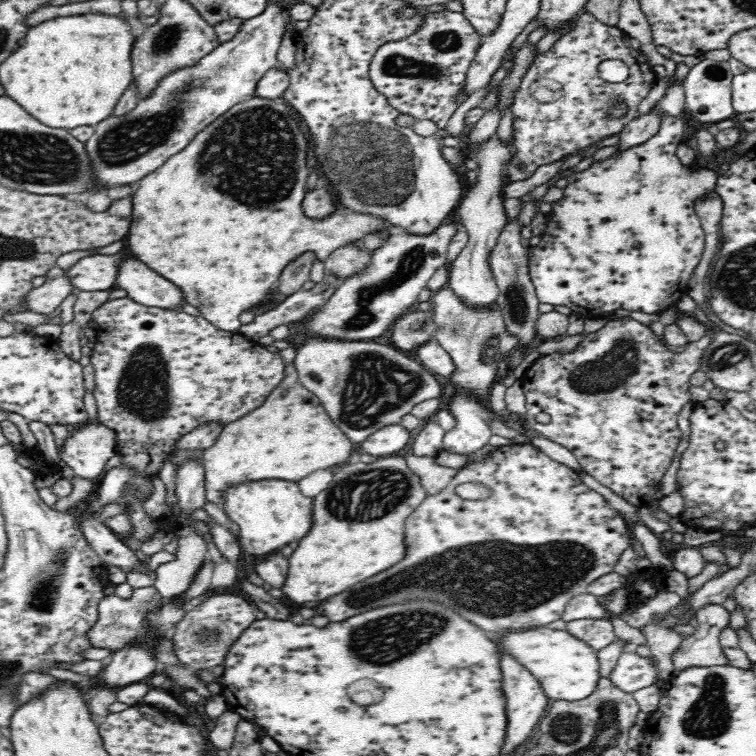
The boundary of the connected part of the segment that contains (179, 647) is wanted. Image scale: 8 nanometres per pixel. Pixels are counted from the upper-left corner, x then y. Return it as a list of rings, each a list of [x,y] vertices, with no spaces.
[[[234,594],[214,595],[191,608],[176,625],[175,634],[171,639],[178,661],[192,671],[203,673],[223,665],[234,642],[256,620],[255,610],[248,598]]]

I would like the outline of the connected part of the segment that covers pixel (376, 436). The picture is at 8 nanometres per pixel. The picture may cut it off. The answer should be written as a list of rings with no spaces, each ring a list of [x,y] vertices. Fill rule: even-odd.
[[[399,424],[384,426],[371,434],[360,444],[364,454],[370,454],[374,458],[386,458],[394,456],[400,450],[404,450],[410,442],[410,431],[406,431]]]

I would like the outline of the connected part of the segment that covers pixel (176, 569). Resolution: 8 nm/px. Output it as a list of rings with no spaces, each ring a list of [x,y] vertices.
[[[178,516],[175,518],[184,523],[182,530],[174,532],[181,536],[177,559],[160,564],[153,575],[153,585],[158,589],[163,600],[172,601],[187,591],[196,571],[202,566],[202,563],[208,561],[206,543],[189,527],[193,520]]]

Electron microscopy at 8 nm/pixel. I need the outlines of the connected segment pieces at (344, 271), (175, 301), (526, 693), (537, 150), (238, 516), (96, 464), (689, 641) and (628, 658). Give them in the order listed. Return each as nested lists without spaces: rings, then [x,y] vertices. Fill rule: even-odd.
[[[359,245],[340,247],[330,254],[324,263],[324,272],[329,276],[335,276],[340,281],[358,276],[370,266],[370,251]]]
[[[126,253],[115,288],[128,291],[128,298],[140,305],[163,310],[182,311],[187,305],[184,291],[132,254]]]
[[[504,654],[501,657],[501,666],[504,670],[504,691],[508,698],[508,731],[506,733],[506,742],[502,746],[502,753],[514,751],[514,748],[533,734],[538,722],[550,706],[550,699],[544,693],[543,687],[537,681],[536,676],[524,667],[512,654]]]
[[[584,11],[577,16],[574,30],[535,58],[511,106],[513,157],[505,170],[507,182],[529,180],[540,166],[620,133],[629,120],[640,115],[636,107],[650,92],[656,76],[648,69],[646,55],[633,48],[630,39],[626,31],[608,26]],[[604,60],[623,60],[630,71],[628,78],[620,83],[606,82],[598,71]],[[616,104],[625,104],[621,115],[610,113]],[[519,162],[525,162],[527,169],[521,171]]]
[[[266,479],[234,483],[223,490],[225,514],[239,525],[239,546],[256,556],[280,551],[284,544],[300,540],[310,528],[312,500],[302,496],[297,482]]]
[[[88,422],[69,436],[61,456],[76,477],[96,482],[104,477],[106,462],[114,456],[116,446],[116,431]]]
[[[707,602],[699,606],[697,611],[698,625],[694,634],[682,640],[681,648],[676,651],[674,665],[677,672],[690,666],[730,666],[729,661],[721,651],[718,642],[718,634],[725,626],[729,626],[731,612],[724,607],[723,603]]]
[[[625,650],[610,678],[617,688],[633,694],[655,684],[658,680],[657,666],[650,657],[644,658],[635,650]]]

